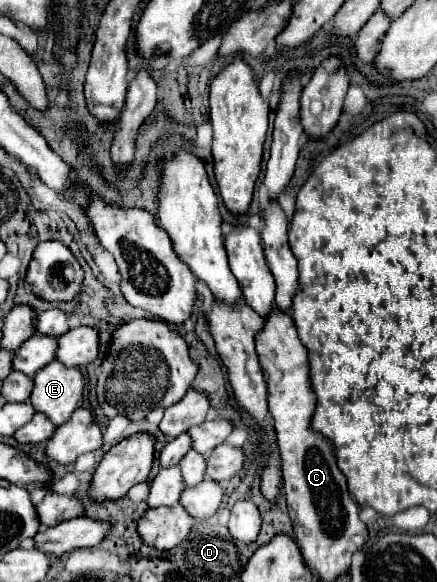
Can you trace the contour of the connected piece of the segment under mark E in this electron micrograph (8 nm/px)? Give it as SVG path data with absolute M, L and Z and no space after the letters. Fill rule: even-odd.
M54 360L34 374L34 392L30 402L36 412L46 414L56 426L60 426L78 408L82 394L84 376L80 368L68 368Z

